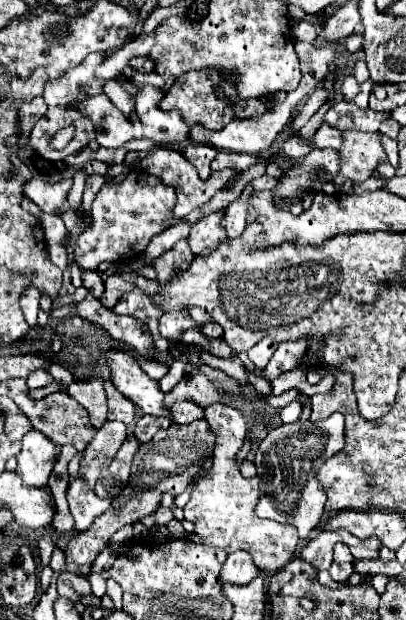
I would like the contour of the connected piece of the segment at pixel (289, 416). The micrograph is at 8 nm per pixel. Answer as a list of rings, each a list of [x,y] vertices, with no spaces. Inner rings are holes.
[[[298,394],[289,405],[279,410],[281,425],[295,422],[299,418],[301,411],[300,394]]]

